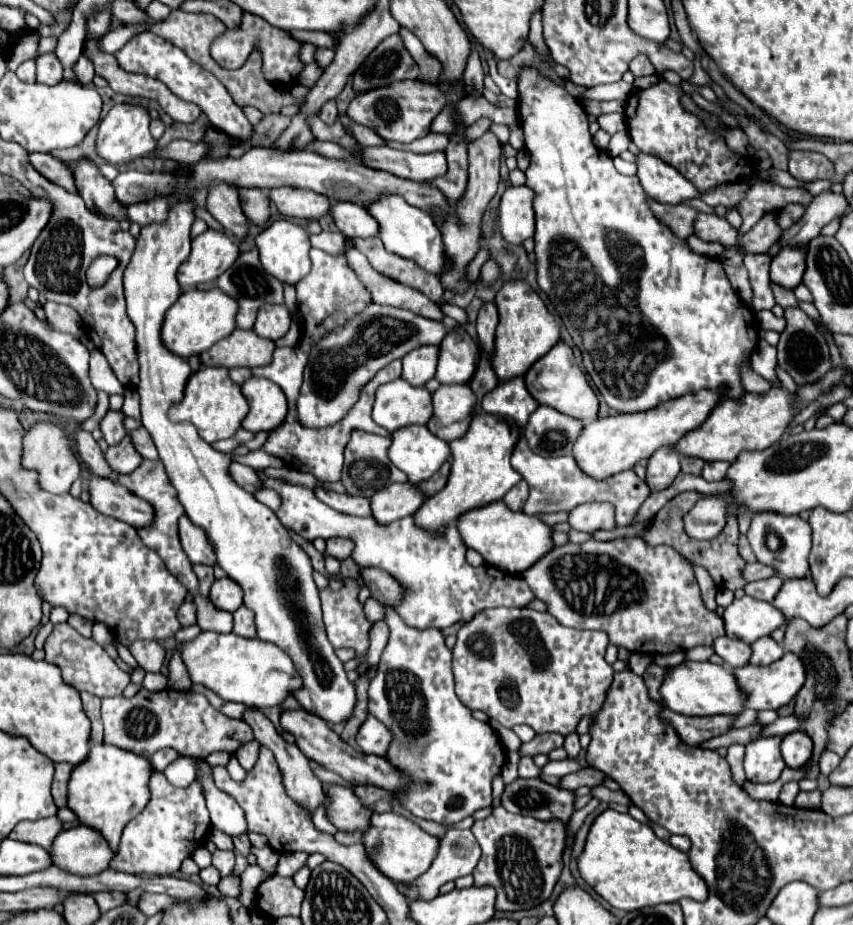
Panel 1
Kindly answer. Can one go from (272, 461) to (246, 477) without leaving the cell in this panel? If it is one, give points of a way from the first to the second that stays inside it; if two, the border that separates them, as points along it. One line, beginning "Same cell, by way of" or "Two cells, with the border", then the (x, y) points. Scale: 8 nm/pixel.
Two cells, with the border (232, 462), (241, 463), (242, 465), (248, 465), (248, 467), (252, 467), (252, 469), (256, 469), (256, 471), (258, 471)

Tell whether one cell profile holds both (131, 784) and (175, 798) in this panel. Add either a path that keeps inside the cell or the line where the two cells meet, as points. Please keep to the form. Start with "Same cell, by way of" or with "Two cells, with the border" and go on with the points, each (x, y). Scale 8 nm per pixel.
Two cells, with the border (114, 854), (118, 853), (120, 840), (127, 823), (137, 817), (137, 815), (140, 815), (149, 802), (150, 791), (148, 782), (152, 770)

